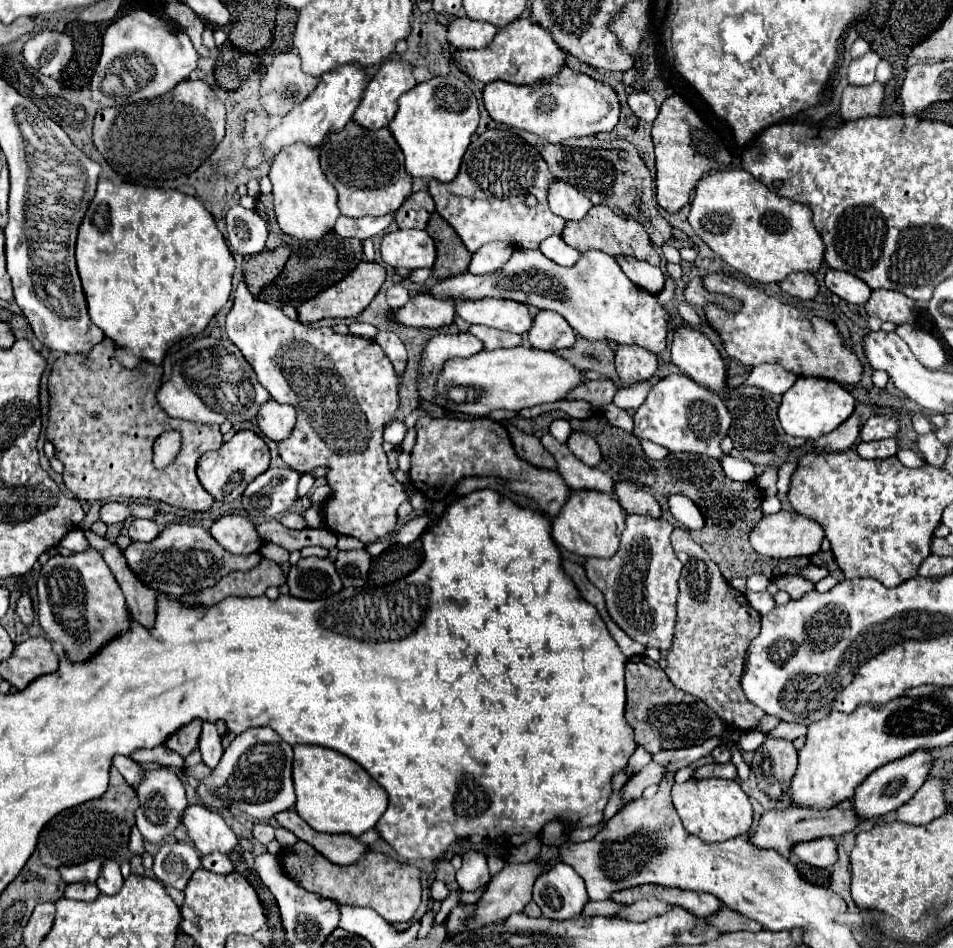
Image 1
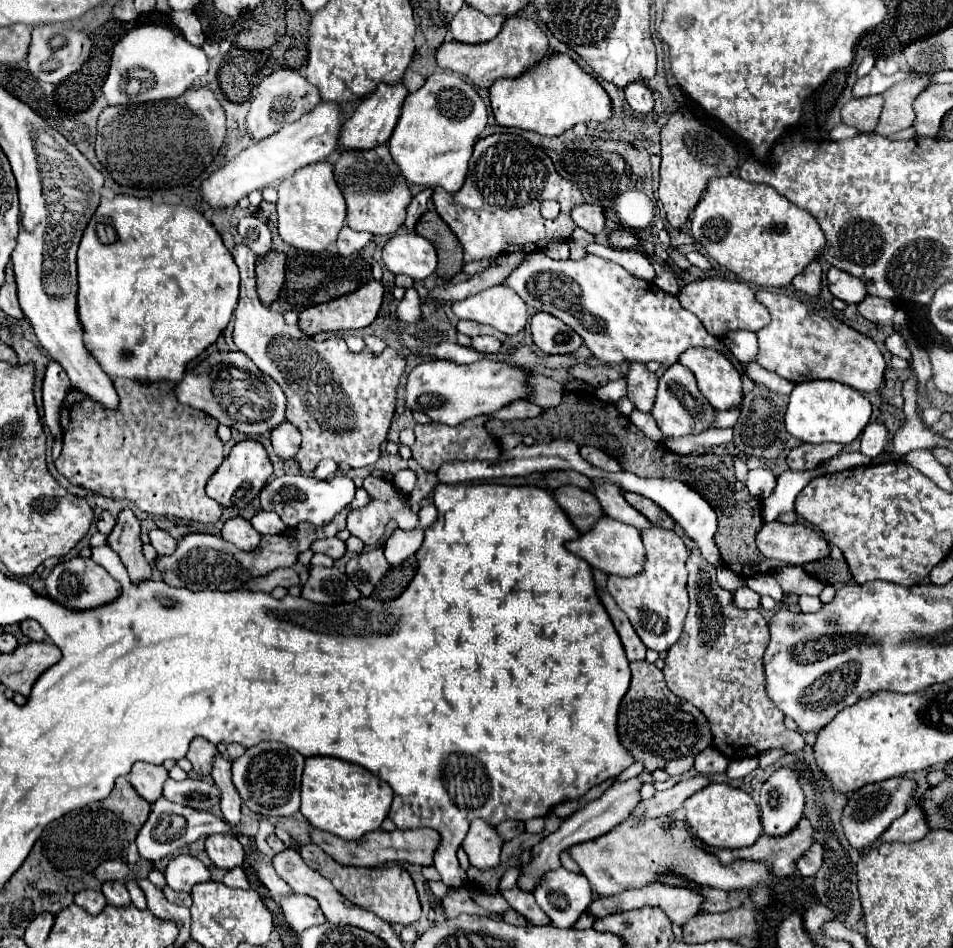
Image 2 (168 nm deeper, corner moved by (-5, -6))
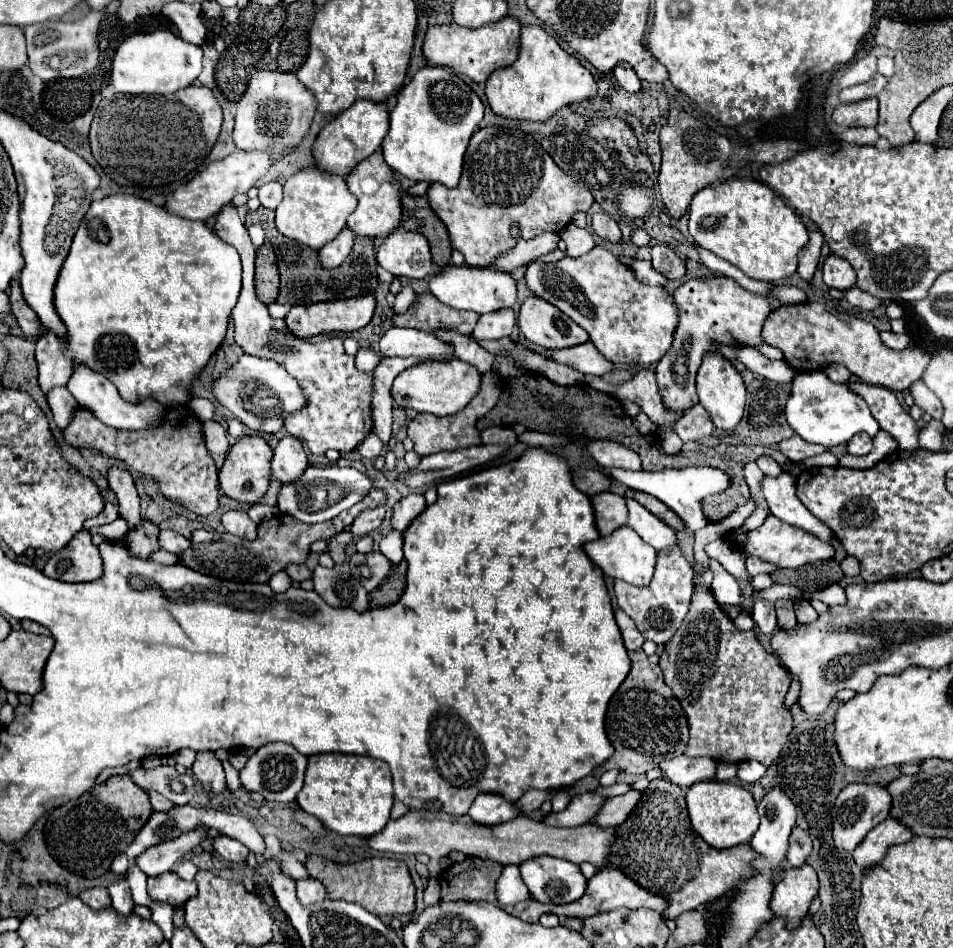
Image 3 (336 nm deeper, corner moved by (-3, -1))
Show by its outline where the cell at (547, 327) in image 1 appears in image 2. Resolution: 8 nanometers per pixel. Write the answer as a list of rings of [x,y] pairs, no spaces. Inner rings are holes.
[[[537,312],[531,318],[531,338],[545,354],[571,354],[583,344],[575,330],[547,312]]]

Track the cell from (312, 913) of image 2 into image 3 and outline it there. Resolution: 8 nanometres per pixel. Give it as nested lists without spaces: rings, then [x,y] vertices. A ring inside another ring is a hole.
[[[311,877],[305,881],[297,881],[297,897],[301,899],[303,905],[317,903],[317,901],[325,899],[325,887],[321,881],[311,879]]]

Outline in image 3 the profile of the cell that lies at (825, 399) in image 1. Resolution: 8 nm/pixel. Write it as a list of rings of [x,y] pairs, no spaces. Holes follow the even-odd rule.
[[[821,371],[799,373],[793,379],[793,389],[785,407],[785,417],[799,437],[825,447],[847,443],[855,433],[867,433],[869,437],[875,437],[881,429],[863,397],[849,391],[847,385],[833,383]]]

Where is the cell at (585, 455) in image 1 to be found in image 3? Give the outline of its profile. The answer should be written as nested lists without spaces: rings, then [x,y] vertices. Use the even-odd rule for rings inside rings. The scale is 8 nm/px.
[[[591,441],[587,451],[595,457],[595,461],[605,469],[629,469],[629,471],[643,471],[641,459],[635,451],[627,449],[615,441]]]

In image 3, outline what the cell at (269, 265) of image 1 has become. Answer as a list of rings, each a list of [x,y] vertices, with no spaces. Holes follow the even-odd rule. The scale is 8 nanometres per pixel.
[[[269,243],[261,245],[257,249],[257,261],[255,261],[255,293],[257,299],[265,305],[275,303],[279,293],[279,271],[275,265],[275,253]]]

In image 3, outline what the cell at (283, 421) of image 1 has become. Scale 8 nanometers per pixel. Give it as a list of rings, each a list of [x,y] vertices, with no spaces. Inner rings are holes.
[[[289,435],[283,437],[275,447],[275,455],[271,459],[271,475],[281,485],[289,485],[291,481],[297,481],[301,473],[305,473],[307,465],[307,453],[303,451],[301,441]]]

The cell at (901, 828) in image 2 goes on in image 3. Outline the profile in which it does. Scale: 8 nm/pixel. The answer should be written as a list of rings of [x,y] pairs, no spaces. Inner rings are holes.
[[[887,817],[887,821],[879,823],[869,835],[865,835],[861,845],[853,851],[853,859],[857,867],[865,871],[877,865],[891,845],[907,843],[911,837],[913,835],[909,833],[909,829],[905,829],[905,825],[897,823],[897,819],[893,821],[893,817]]]

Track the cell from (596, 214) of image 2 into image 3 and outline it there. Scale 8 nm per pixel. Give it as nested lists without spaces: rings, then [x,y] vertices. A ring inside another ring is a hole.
[[[595,213],[593,215],[593,229],[595,233],[609,243],[619,243],[621,241],[621,229],[617,225],[617,221],[605,213]]]

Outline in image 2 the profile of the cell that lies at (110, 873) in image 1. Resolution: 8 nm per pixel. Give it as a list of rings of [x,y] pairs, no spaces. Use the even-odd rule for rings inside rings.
[[[105,882],[101,892],[105,894],[105,898],[107,898],[107,902],[111,906],[127,906],[127,904],[131,904],[129,892],[127,892],[123,882]]]

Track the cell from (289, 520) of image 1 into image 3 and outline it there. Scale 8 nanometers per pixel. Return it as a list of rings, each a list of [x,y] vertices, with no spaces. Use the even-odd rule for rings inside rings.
[[[255,503],[255,505],[251,505],[251,509],[249,509],[247,513],[249,513],[249,517],[251,517],[255,523],[261,523],[261,521],[265,521],[265,519],[275,517],[275,515],[279,513],[279,509],[277,509],[277,507],[269,507],[269,505],[265,505],[265,503]]]

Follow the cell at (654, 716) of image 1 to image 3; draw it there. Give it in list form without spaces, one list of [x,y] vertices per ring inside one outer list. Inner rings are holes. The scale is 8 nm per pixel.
[[[643,649],[629,653],[629,657],[633,663],[631,671],[617,689],[617,693],[611,697],[605,717],[607,739],[611,741],[615,753],[605,763],[601,763],[601,767],[597,767],[593,775],[599,775],[605,769],[619,769],[633,775],[645,775],[649,769],[657,767],[659,761],[683,755],[687,747],[687,717],[677,699],[673,697],[671,689],[665,685],[659,665],[649,663]]]

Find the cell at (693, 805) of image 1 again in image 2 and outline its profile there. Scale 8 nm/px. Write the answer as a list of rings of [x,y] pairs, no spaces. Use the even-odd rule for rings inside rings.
[[[709,784],[707,788],[687,798],[683,802],[683,810],[693,834],[711,848],[743,848],[751,846],[761,836],[757,804],[747,792],[733,788],[729,784]]]

